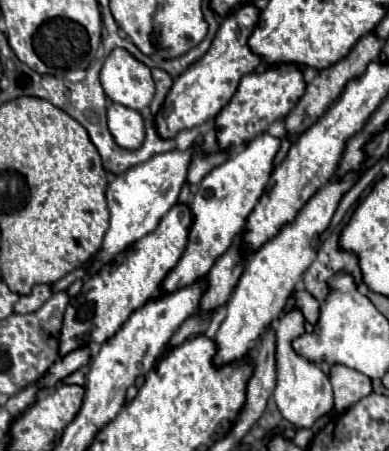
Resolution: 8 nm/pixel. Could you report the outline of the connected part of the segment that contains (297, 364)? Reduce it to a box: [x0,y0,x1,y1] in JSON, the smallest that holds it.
[273,307,333,427]

